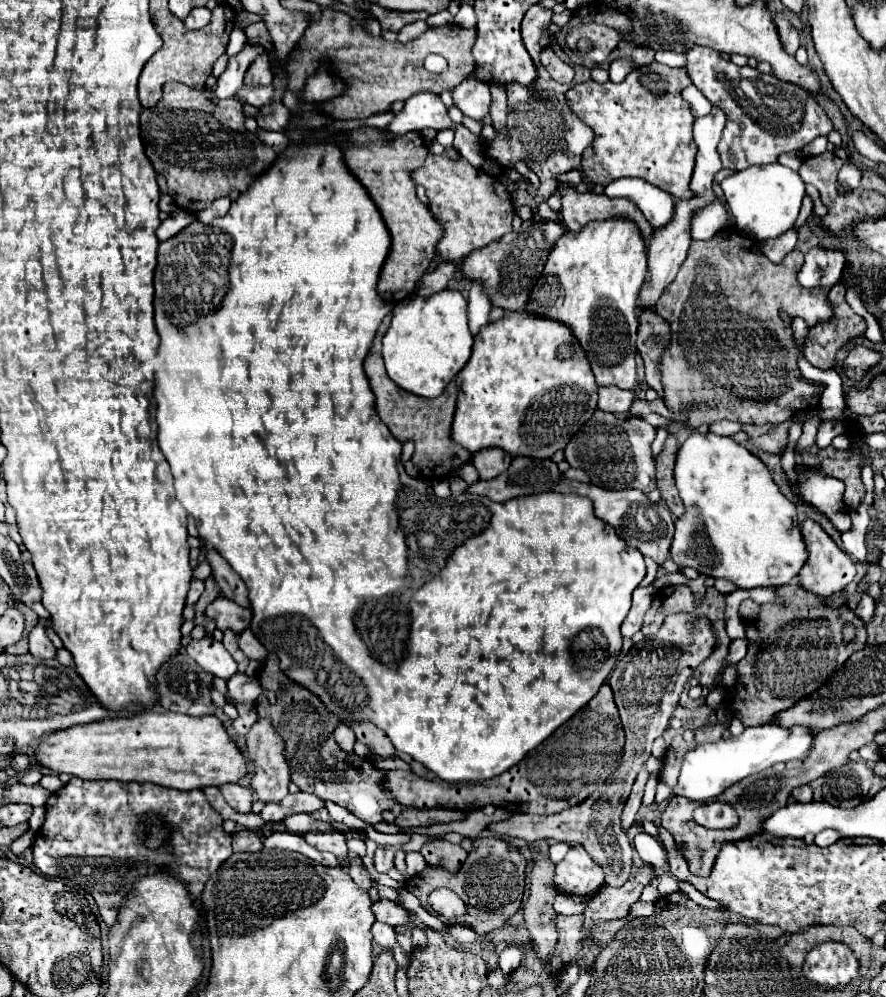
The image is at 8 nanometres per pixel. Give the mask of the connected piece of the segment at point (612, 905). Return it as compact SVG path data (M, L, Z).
M644 864L638 868L638 876L632 876L632 880L628 880L624 886L620 886L620 888L604 886L596 894L596 898L592 898L590 904L586 904L586 908L584 908L584 916L586 916L584 934L588 936L592 932L592 922L598 918L614 920L614 918L628 916L630 906L640 898L642 890L650 884L652 876L654 876L652 866Z

